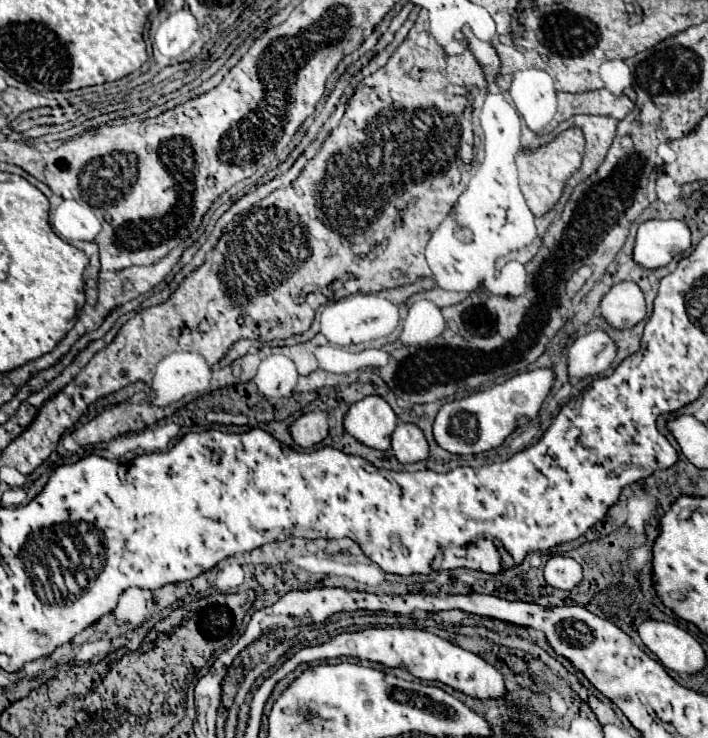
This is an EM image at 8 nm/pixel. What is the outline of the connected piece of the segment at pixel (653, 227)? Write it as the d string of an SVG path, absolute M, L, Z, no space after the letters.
M648 220L638 226L636 246L634 246L634 260L644 268L660 268L666 266L674 254L682 254L690 248L690 228L682 220Z

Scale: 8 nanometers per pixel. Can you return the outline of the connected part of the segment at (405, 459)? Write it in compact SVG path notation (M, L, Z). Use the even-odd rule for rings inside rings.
M398 422L392 434L392 450L402 464L420 462L428 458L428 442L424 438L424 432L416 424Z

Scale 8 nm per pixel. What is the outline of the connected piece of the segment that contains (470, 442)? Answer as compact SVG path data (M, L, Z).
M536 368L508 378L504 384L446 402L434 420L434 438L452 454L480 454L498 448L518 426L528 424L540 410L554 384L550 368Z

